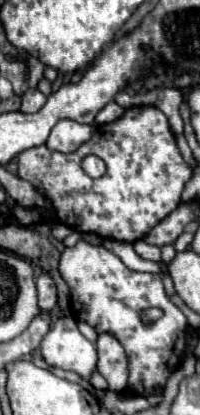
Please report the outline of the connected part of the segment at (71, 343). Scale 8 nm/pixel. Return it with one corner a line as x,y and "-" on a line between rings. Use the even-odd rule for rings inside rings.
59,317
51,325
51,331
41,343
41,353
49,365
73,371
85,381
89,381
97,367
95,345
79,333
77,323
71,317

